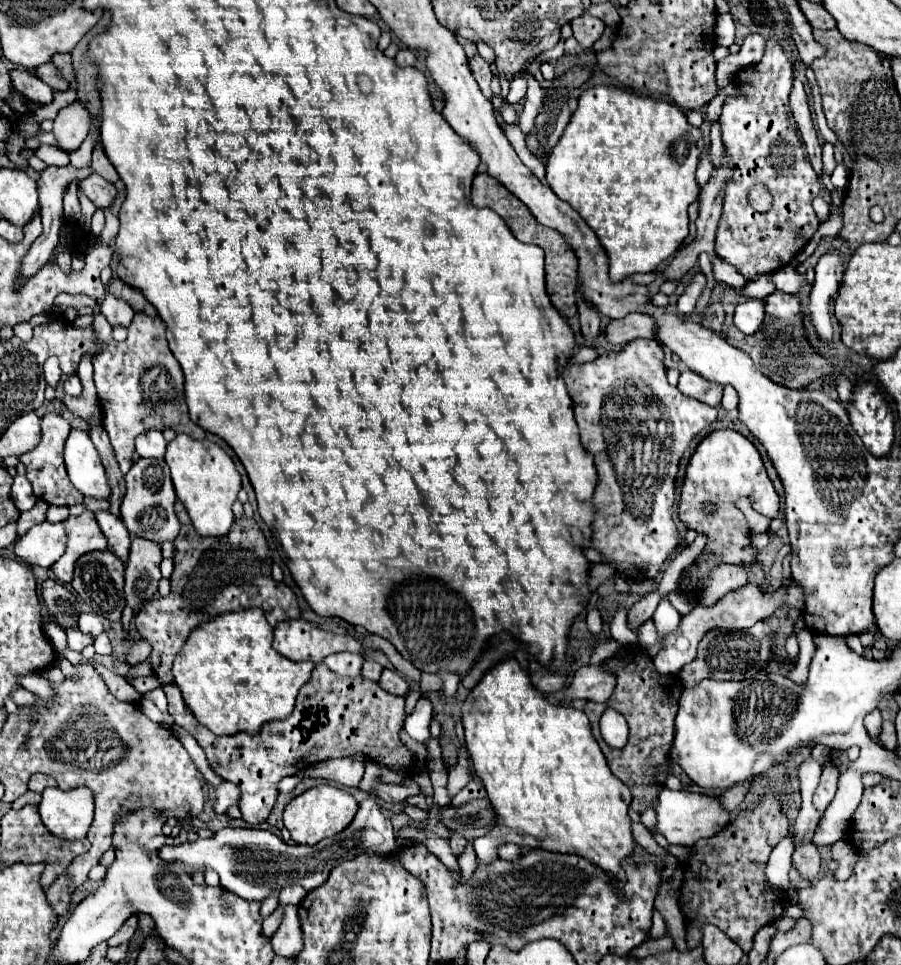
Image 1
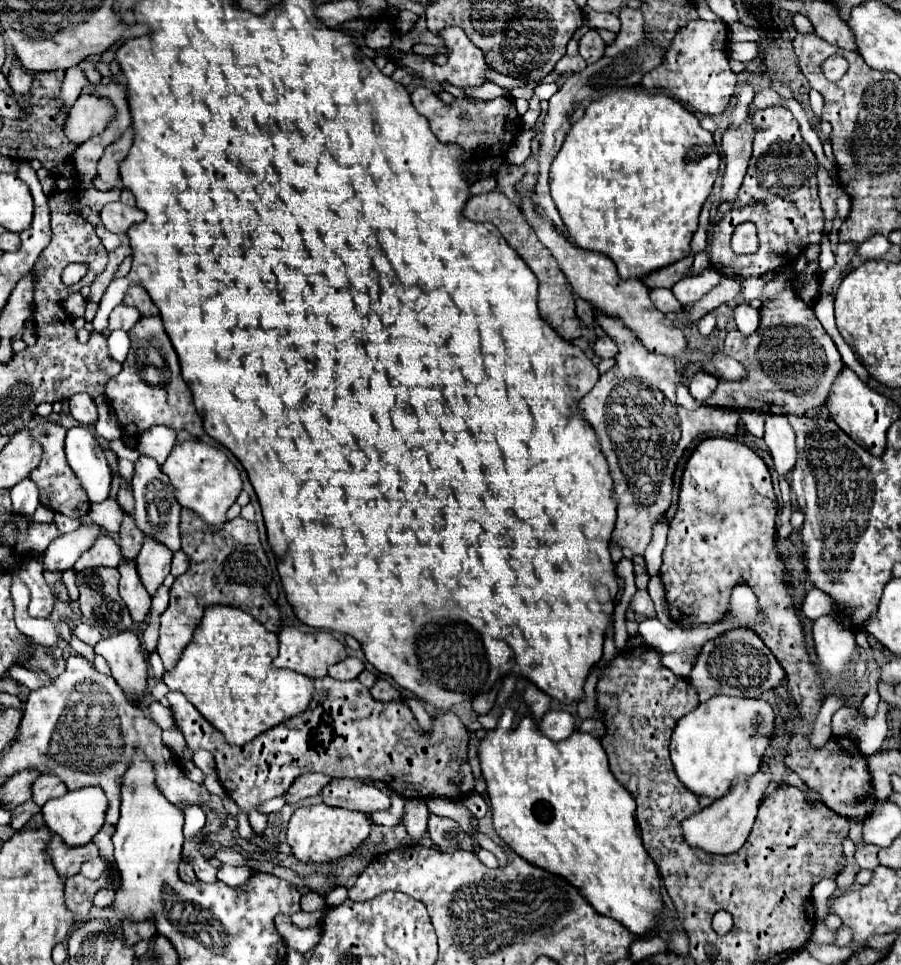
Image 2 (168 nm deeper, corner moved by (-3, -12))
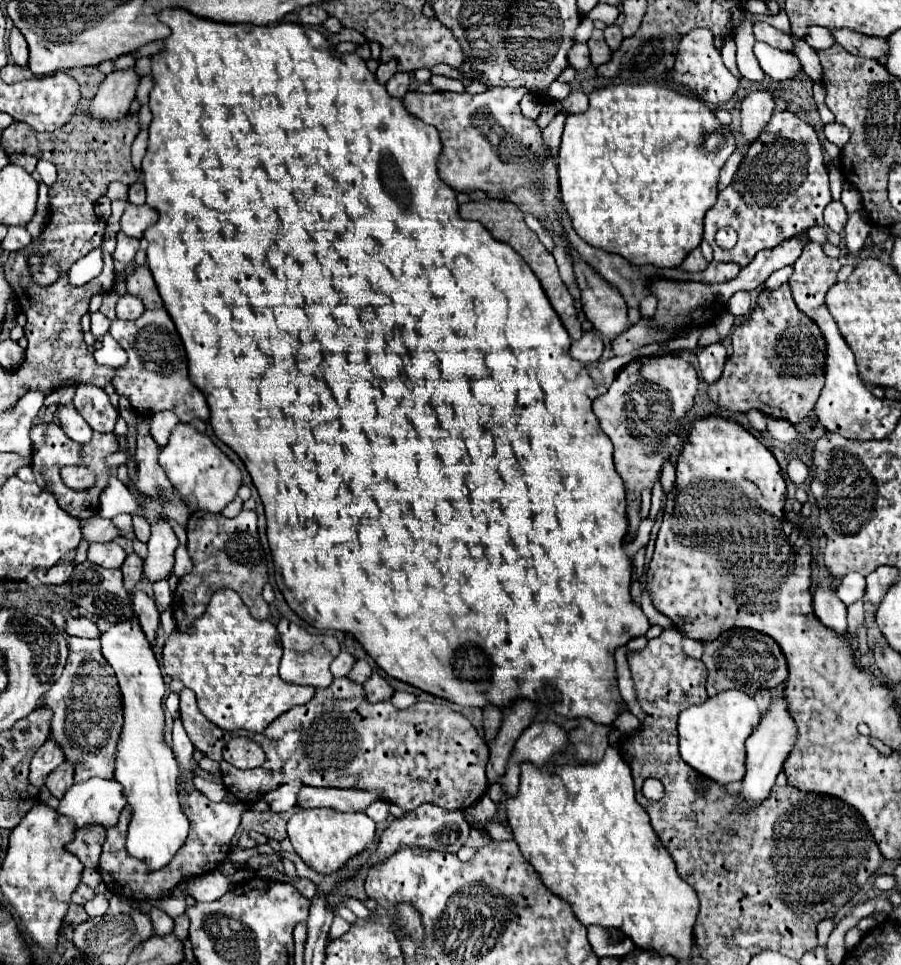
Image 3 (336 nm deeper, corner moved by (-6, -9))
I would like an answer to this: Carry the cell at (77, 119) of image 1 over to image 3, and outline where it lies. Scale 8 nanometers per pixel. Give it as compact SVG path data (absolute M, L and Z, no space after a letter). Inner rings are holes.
M135 67L113 71L99 85L97 95L91 101L91 115L95 119L121 119L129 113L131 101L135 99L139 75Z

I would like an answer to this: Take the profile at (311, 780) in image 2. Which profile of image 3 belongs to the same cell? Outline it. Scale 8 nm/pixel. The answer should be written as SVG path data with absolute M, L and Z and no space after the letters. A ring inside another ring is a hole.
M289 781L269 793L265 793L265 801L269 803L271 811L275 813L283 813L283 811L291 811L295 807L295 801L297 801L297 793L299 789L303 787L301 781Z

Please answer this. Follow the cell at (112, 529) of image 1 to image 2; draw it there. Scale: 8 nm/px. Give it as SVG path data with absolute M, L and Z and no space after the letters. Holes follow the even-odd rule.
M122 560L118 564L118 572L120 572L120 596L126 602L130 616L134 622L144 622L146 614L150 610L150 596L146 592L146 588L142 586L142 582L138 580L138 570L134 568L134 562L130 560Z

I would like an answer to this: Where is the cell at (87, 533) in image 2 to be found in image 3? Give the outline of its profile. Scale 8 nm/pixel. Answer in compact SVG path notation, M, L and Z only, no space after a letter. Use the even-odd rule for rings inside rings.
M95 515L95 517L91 517L91 519L87 521L87 525L85 525L85 529L83 529L83 537L85 537L89 543L93 543L93 541L105 543L105 541L113 541L113 539L121 537L121 531L113 525L113 521Z

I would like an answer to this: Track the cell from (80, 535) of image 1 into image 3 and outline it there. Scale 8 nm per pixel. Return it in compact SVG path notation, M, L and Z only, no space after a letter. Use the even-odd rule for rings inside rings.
M109 541L109 543L91 543L87 559L91 563L95 563L95 565L117 569L125 561L125 551L115 541Z

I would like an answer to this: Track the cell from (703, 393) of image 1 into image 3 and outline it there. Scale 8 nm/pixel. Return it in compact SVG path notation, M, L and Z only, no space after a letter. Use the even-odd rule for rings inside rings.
M713 343L709 347L703 347L703 349L699 350L694 348L689 351L699 359L703 381L707 385L715 383L723 373L723 365L725 365L725 357L727 357L727 351L725 351L723 343Z

